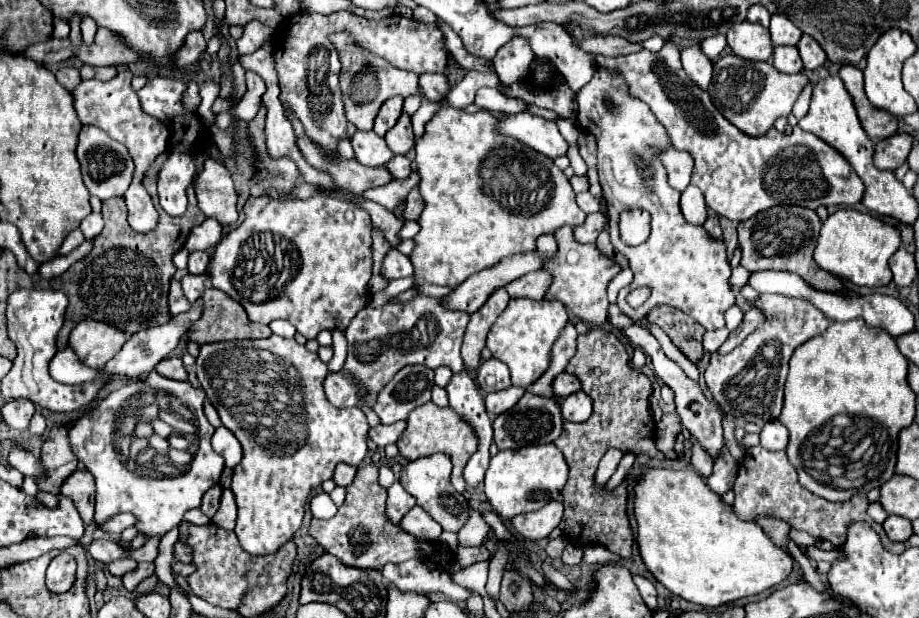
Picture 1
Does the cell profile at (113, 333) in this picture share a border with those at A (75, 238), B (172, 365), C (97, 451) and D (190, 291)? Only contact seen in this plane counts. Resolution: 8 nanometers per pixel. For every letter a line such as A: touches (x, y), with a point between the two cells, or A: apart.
A: apart
B: apart
C: apart
D: apart

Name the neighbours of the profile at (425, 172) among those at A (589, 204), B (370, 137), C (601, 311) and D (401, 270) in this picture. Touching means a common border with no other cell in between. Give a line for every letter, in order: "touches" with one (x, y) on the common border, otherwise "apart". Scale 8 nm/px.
A: touches (579, 205)
B: apart
C: touches (562, 226)
D: touches (411, 264)

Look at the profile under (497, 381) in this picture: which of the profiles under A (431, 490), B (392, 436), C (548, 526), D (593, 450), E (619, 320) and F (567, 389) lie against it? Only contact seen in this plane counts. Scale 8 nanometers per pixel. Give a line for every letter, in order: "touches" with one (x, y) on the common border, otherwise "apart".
A: apart
B: apart
C: apart
D: apart
E: apart
F: apart

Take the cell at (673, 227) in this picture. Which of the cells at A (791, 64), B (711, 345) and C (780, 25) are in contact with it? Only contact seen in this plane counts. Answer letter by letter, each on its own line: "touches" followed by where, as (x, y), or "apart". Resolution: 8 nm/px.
A: apart
B: touches (715, 329)
C: apart

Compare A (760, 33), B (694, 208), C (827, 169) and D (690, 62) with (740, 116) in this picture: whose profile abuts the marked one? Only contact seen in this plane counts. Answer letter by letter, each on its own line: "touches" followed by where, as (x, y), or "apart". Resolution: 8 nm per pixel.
A: touches (751, 60)
B: apart
C: touches (731, 122)
D: touches (711, 75)

